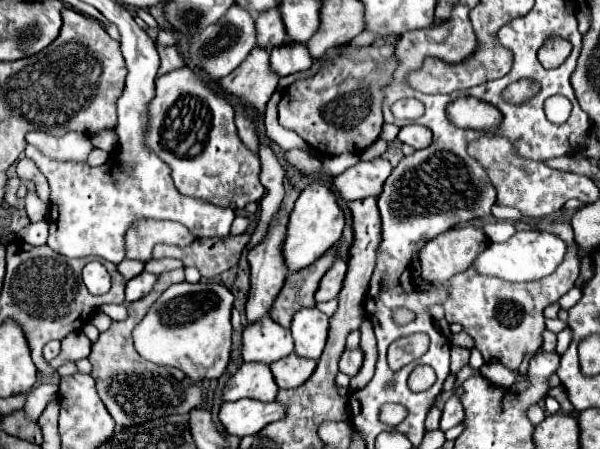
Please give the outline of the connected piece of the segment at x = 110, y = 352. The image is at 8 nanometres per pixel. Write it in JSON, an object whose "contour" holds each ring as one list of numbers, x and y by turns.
{"contour":[[184,270,164,272,148,296,128,304,130,316,124,322,114,322,106,332,100,334,98,342,92,344,92,354,88,356,88,360,92,362,92,376,96,380,96,390,102,402,106,404,110,416,120,428,128,428,134,424,142,424,144,420,154,420,170,414,188,414,190,410,198,408,204,402,204,392,200,386,190,382,190,390,184,390,182,382,178,382,164,366,142,360,142,356,138,356,132,344,134,342,132,330,142,322,144,314,158,300,158,296,168,286,178,282,184,282]]}

